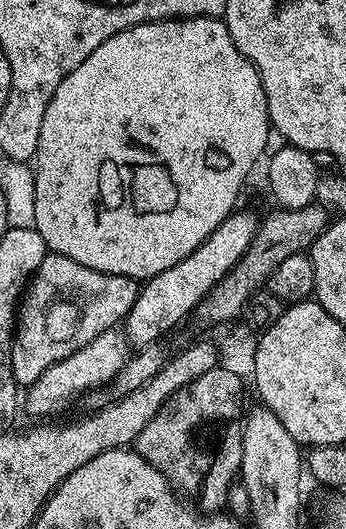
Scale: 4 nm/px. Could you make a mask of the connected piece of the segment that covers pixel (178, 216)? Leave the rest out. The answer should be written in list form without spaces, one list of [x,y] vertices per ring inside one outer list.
[[[182,17],[168,21],[145,21],[130,29],[111,35],[51,95],[51,103],[47,103],[47,112],[43,114],[43,127],[39,127],[39,147],[35,158],[33,178],[35,179],[35,223],[33,228],[39,231],[46,250],[59,255],[67,255],[67,259],[75,259],[75,263],[83,263],[83,267],[91,267],[91,271],[103,271],[107,275],[123,275],[138,283],[159,275],[159,271],[167,271],[167,267],[175,267],[183,259],[195,251],[207,238],[221,226],[223,219],[238,208],[237,196],[245,185],[245,176],[253,169],[253,164],[261,157],[265,144],[271,137],[269,112],[267,111],[267,95],[263,91],[263,83],[259,79],[257,69],[235,47],[231,35],[227,31],[224,20],[216,17]]]

